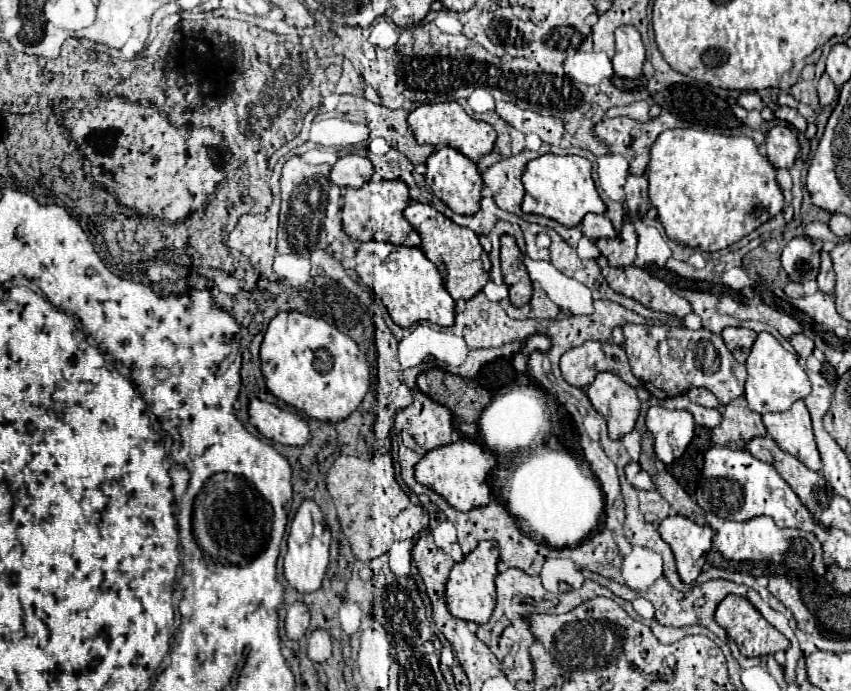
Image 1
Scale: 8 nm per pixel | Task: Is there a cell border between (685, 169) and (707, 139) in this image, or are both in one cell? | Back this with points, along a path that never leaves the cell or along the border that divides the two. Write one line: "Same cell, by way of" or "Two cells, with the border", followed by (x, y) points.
Same cell, by way of (693, 153)

